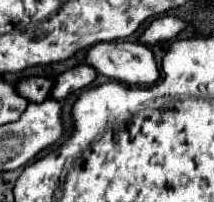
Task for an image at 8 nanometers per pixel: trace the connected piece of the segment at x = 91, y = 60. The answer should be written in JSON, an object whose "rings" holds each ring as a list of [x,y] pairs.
{"rings":[[[97,43],[89,49],[85,63],[95,67],[97,73],[127,85],[153,85],[159,79],[155,55],[143,43]]]}

